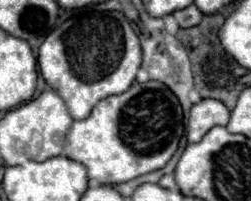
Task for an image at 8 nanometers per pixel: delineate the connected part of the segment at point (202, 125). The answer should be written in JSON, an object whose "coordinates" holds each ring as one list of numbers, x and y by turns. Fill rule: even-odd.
{"coordinates":[[203,99,191,109,189,117,189,129,187,129,187,139,189,143,201,141,201,137,215,125,227,125,229,121,229,109,221,105,217,99]]}

